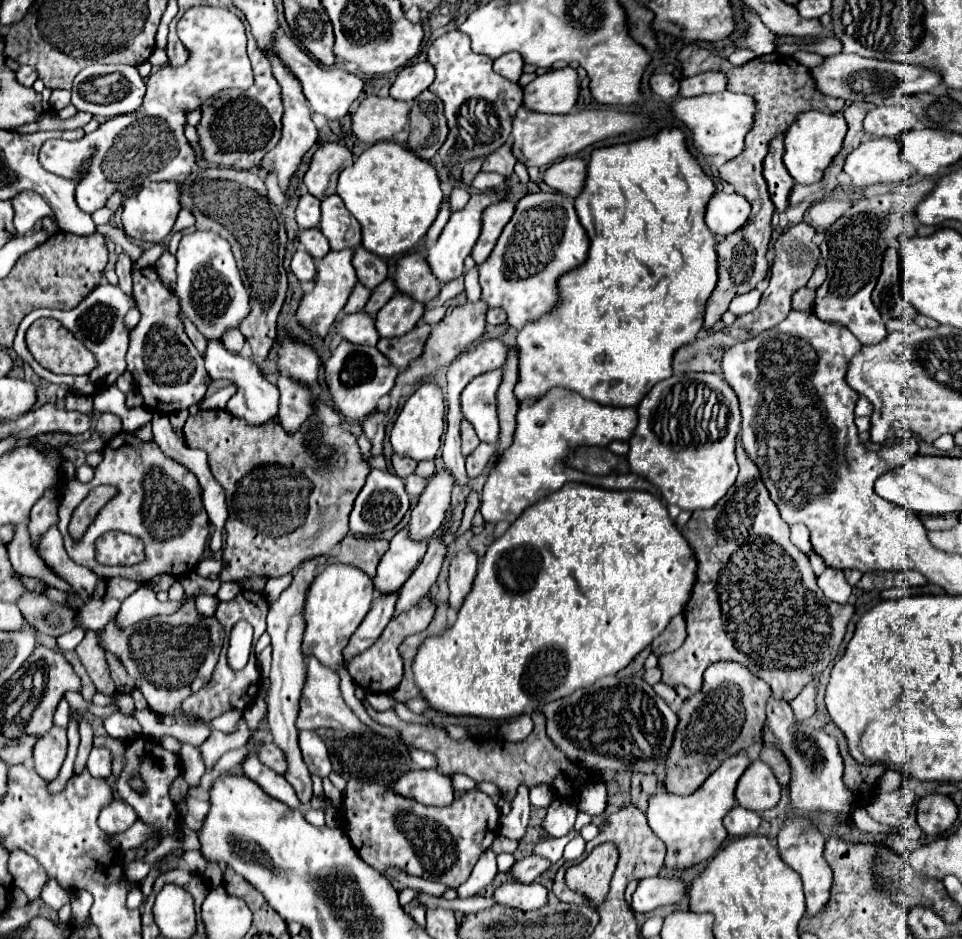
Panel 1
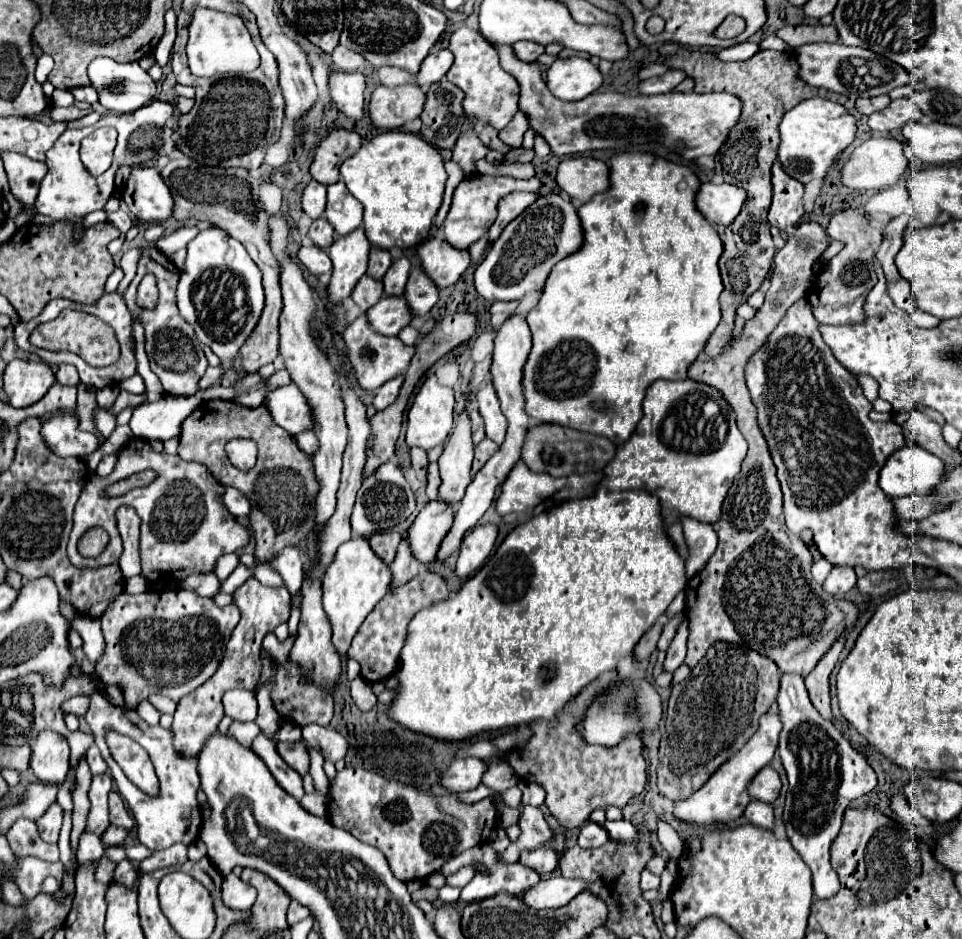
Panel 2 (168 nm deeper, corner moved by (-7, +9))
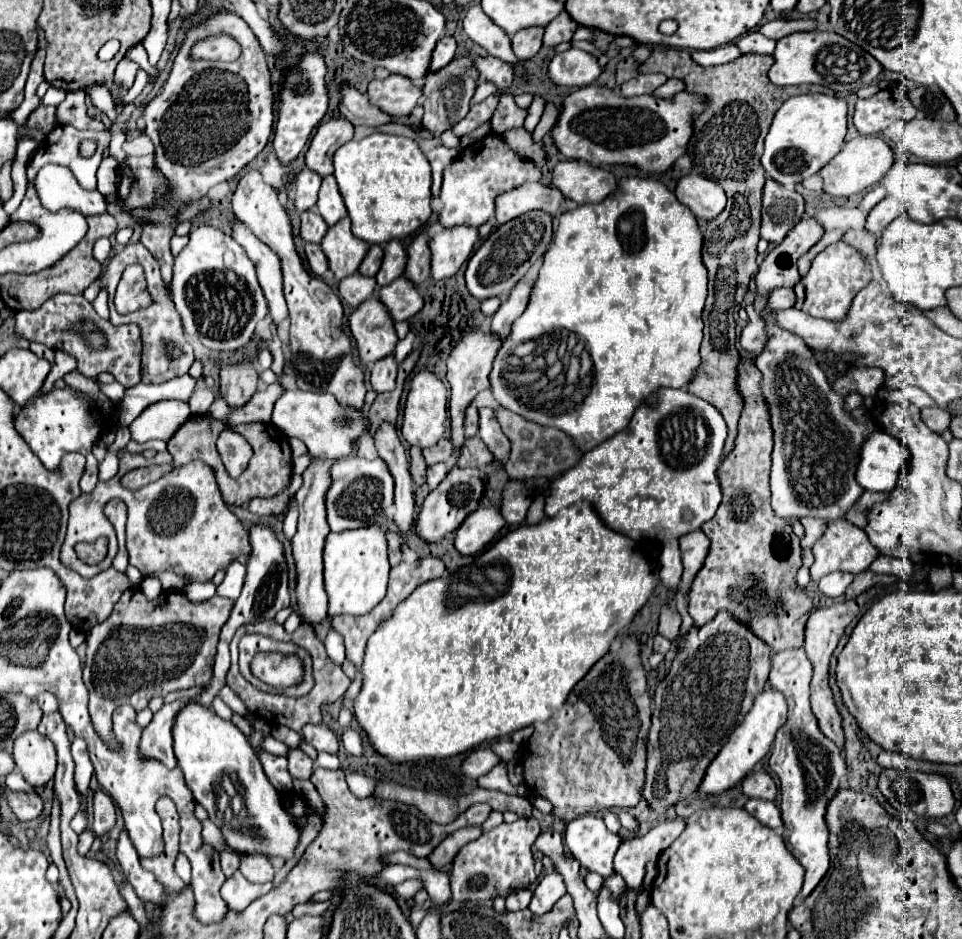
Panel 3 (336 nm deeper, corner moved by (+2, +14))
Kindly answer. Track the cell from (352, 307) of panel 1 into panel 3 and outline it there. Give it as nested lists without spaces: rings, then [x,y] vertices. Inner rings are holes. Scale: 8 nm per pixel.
[[[352,274],[348,278],[342,278],[340,284],[338,284],[338,290],[340,290],[340,296],[352,306],[360,306],[364,300],[368,300],[374,292],[374,286],[376,286],[376,280],[374,278],[366,278],[362,274]]]

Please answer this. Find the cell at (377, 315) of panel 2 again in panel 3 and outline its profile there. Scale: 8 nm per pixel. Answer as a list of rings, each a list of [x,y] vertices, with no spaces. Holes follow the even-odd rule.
[[[400,276],[390,286],[384,286],[380,290],[380,300],[392,314],[394,322],[410,320],[424,306],[422,294],[418,292],[416,284],[410,282],[406,276]]]

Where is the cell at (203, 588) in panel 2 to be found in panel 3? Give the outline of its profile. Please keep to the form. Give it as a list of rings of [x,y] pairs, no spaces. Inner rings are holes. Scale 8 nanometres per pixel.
[[[162,572],[162,574],[150,574],[150,576],[156,576],[162,582],[164,590],[180,590],[182,586],[186,586],[186,582],[182,578],[176,578],[174,572]]]

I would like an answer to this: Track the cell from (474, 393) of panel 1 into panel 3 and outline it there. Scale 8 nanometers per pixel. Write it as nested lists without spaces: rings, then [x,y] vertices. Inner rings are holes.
[[[490,408],[480,410],[480,432],[478,434],[480,434],[482,442],[488,446],[488,450],[494,454],[494,460],[502,462],[502,466],[504,466],[506,458],[510,456],[510,440],[502,432],[502,428]]]

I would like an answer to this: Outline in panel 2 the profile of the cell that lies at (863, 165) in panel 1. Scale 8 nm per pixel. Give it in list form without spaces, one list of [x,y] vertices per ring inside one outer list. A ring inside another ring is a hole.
[[[871,137],[869,141],[861,143],[849,155],[843,167],[843,185],[851,189],[883,189],[895,185],[907,169],[907,157],[903,153],[903,143],[893,137]]]

